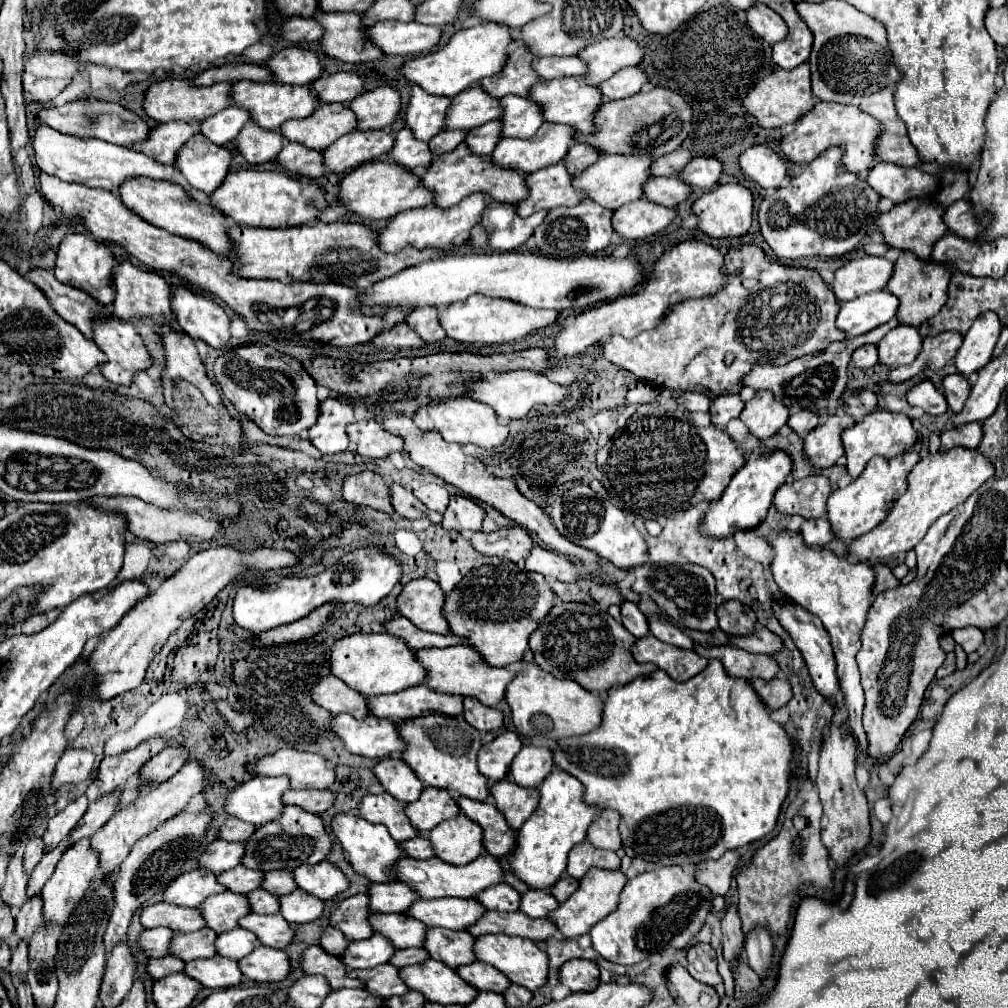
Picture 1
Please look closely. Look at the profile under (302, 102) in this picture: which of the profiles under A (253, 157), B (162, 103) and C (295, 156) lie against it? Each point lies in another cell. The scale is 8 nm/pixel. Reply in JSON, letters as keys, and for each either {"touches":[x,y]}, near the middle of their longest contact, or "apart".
{"A":{"touches":[262,127]},"B":{"touches":[230,93]},"C":"apart"}

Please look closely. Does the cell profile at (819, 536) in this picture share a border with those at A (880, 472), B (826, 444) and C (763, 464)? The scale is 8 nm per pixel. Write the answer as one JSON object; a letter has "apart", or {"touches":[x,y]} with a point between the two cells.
{"A":{"touches":[831,525]},"B":"apart","C":"apart"}

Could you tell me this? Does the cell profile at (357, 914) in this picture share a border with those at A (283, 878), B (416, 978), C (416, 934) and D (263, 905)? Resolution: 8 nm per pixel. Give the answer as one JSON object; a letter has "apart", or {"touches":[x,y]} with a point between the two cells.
{"A":"apart","B":"apart","C":{"touches":[369,924]},"D":"apart"}

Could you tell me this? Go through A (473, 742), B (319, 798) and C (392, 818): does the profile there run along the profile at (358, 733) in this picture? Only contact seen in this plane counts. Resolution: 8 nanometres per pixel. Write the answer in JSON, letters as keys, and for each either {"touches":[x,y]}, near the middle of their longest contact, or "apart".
{"A":{"touches":[400,737]},"B":"apart","C":"apart"}

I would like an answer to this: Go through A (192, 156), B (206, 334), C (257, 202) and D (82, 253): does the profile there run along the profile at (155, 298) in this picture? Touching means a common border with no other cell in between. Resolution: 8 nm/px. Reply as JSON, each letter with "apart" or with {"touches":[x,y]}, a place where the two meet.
{"A":"apart","B":{"touches":[171,306]},"C":"apart","D":{"touches":[113,283]}}

